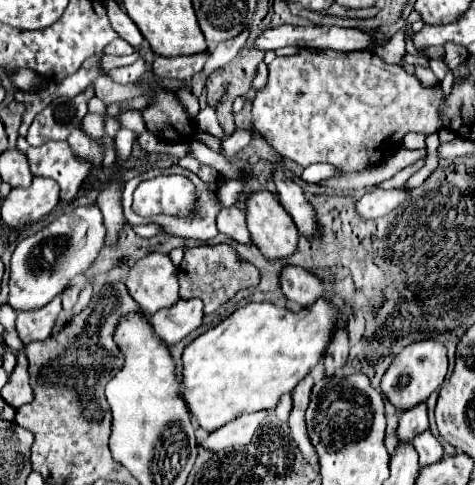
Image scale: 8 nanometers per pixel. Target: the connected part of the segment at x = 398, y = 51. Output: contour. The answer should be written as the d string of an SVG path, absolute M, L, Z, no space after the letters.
M401 29L391 41L387 41L385 45L381 45L379 49L375 49L375 53L383 59L383 61L389 61L389 63L397 63L401 65L401 59L405 55L405 37L403 37L403 31Z

